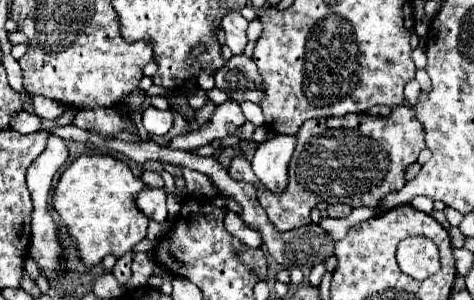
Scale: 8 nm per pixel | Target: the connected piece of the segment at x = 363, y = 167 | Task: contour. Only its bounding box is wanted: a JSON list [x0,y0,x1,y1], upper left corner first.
[259,106,425,232]

